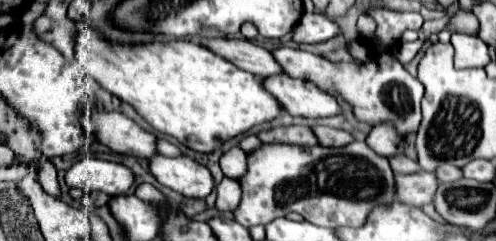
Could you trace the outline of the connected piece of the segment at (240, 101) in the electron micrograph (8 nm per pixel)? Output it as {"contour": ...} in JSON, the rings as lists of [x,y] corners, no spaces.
{"contour":[[[78,26],[76,38],[76,60],[78,64],[96,78],[96,82],[110,94],[132,104],[136,112],[158,132],[176,138],[180,144],[196,152],[214,152],[226,140],[248,132],[256,124],[270,122],[284,114],[284,106],[264,88],[262,80],[254,74],[232,66],[232,62],[214,54],[206,46],[190,40],[174,40],[168,44],[142,44],[142,46],[116,46],[108,44],[98,32],[88,26]]]}

